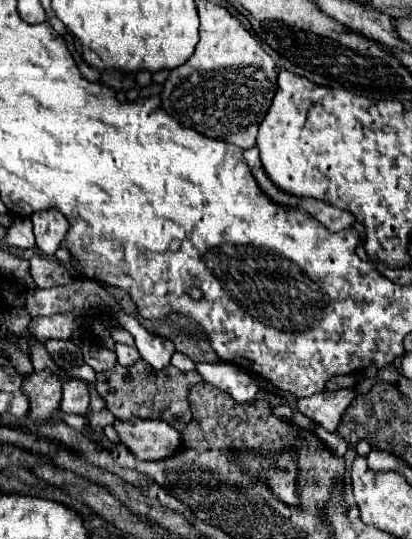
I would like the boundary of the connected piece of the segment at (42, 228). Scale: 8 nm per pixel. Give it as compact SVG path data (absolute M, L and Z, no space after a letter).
M45 210L45 212L35 212L31 216L31 222L33 222L33 234L37 238L37 248L43 254L53 256L63 238L67 236L69 230L67 218L61 212Z

